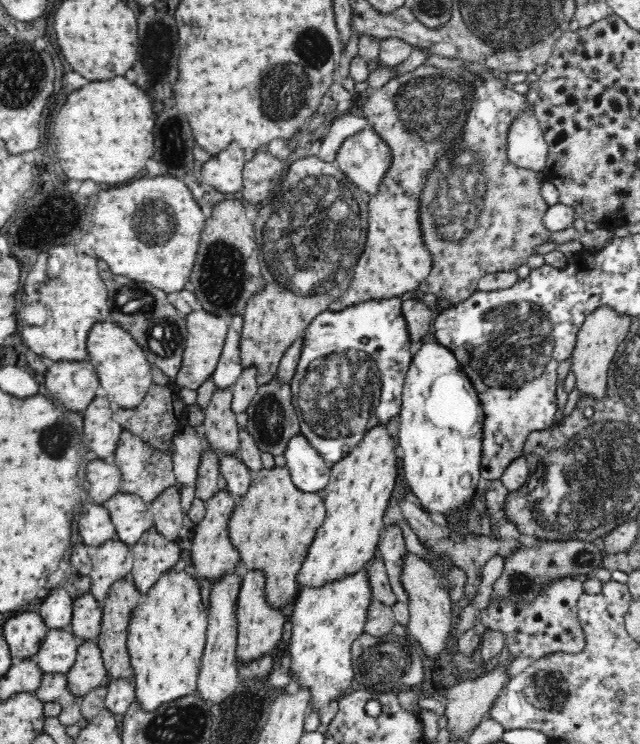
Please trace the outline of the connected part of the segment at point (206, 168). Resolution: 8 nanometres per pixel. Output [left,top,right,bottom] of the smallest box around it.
[199,144,246,192]

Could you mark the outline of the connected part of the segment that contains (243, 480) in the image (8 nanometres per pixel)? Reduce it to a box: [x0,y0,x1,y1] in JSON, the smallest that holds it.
[219,454,253,501]

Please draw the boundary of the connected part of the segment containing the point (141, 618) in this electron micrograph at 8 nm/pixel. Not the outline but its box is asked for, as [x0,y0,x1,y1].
[127,570,208,712]

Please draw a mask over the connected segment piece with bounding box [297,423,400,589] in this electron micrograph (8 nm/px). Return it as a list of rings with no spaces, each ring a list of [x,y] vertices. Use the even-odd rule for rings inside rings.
[[[378,423],[368,429],[348,456],[332,464],[331,477],[325,486],[325,522],[312,542],[297,576],[300,589],[338,582],[344,576],[360,572],[373,558],[379,547],[380,530],[385,529],[384,514],[390,506],[392,490],[396,487],[399,456],[397,441],[388,434],[384,423]]]

